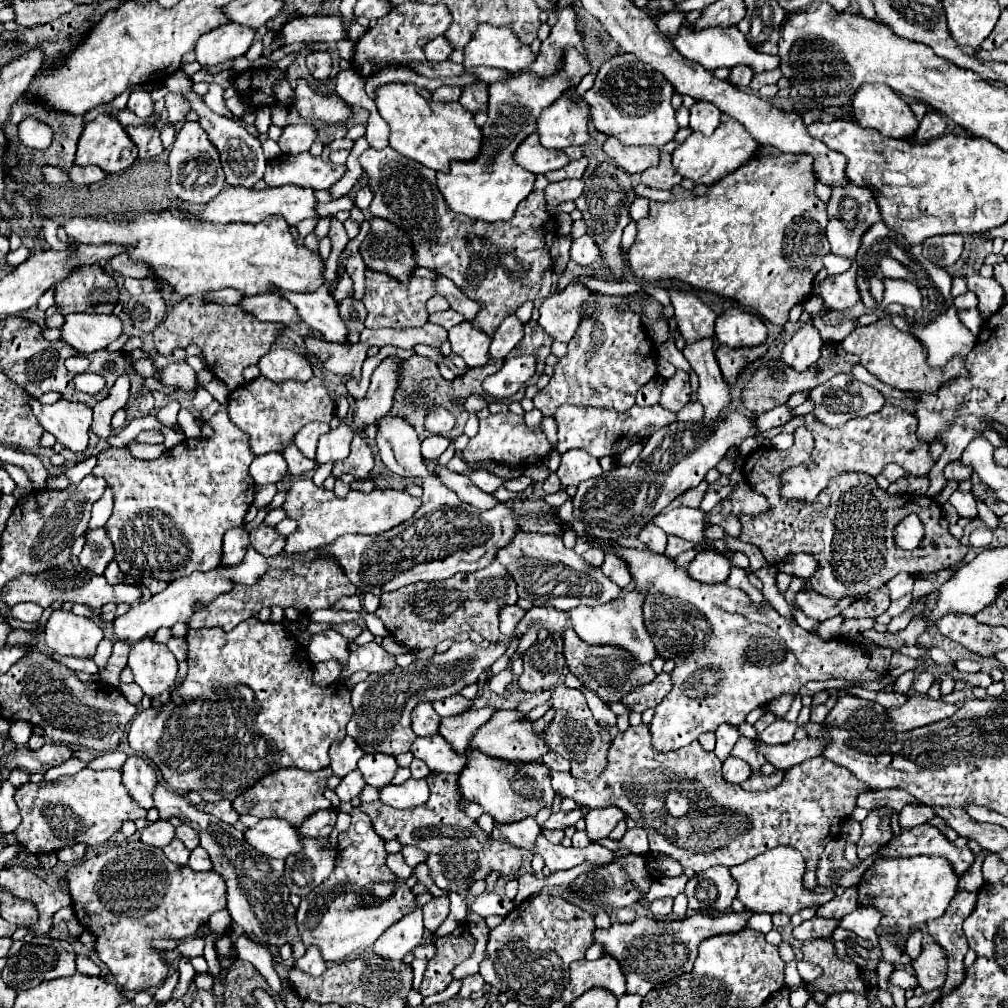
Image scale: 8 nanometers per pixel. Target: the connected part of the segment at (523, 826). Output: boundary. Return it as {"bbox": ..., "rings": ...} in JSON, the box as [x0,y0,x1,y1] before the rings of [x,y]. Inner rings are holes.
{"bbox":[495,816,541,850],"rings":[[[535,816],[533,818],[525,818],[521,822],[511,822],[507,826],[499,826],[495,822],[495,828],[505,836],[505,840],[517,848],[525,848],[525,850],[533,850],[533,844],[535,844],[535,838],[537,834],[541,832],[539,824],[535,822]]]}

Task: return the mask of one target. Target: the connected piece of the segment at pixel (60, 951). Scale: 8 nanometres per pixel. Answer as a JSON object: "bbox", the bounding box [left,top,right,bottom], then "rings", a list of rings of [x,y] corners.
{"bbox":[1,936,75,990],"rings":[[[35,936],[29,944],[25,944],[19,954],[15,954],[13,958],[7,960],[7,966],[3,968],[1,976],[3,982],[17,990],[29,990],[39,986],[43,980],[53,980],[53,978],[63,978],[63,976],[71,976],[75,972],[75,952],[71,948],[69,942],[65,940],[53,940],[49,936]]]}

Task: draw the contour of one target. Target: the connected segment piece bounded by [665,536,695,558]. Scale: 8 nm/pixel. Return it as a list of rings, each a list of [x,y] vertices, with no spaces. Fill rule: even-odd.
[[[671,536],[669,538],[669,542],[667,542],[667,556],[669,558],[675,558],[677,554],[681,554],[681,552],[685,552],[685,550],[693,550],[695,546],[693,546],[693,542],[687,542],[687,540],[681,540],[681,538],[677,538],[677,536]]]

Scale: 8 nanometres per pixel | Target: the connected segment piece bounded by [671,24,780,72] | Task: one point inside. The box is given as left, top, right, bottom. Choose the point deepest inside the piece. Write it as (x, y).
(716, 47)

